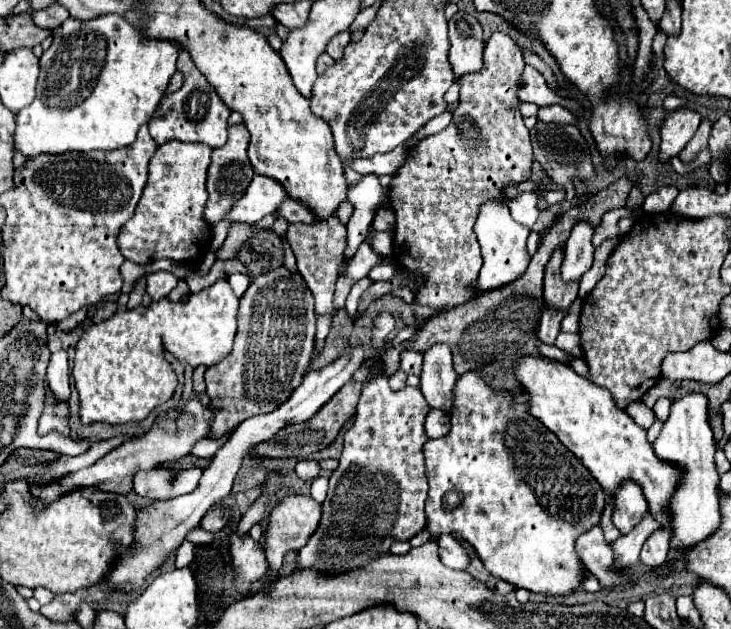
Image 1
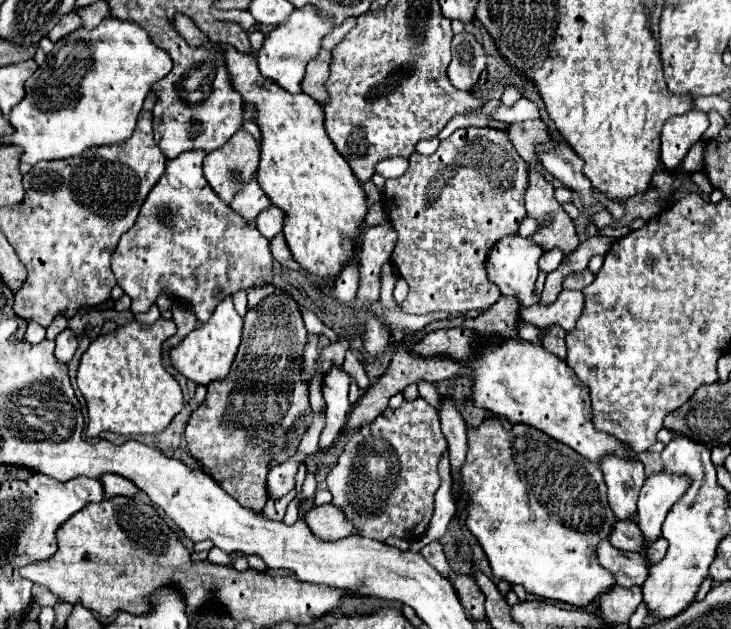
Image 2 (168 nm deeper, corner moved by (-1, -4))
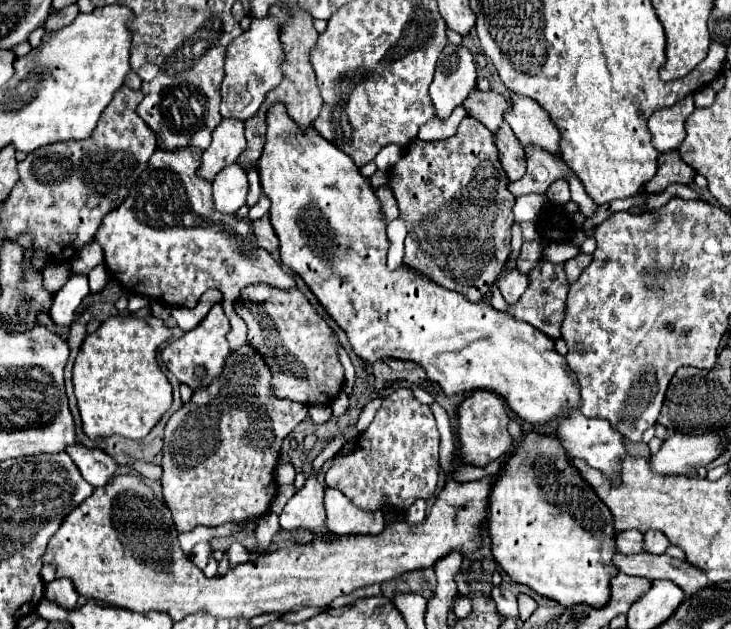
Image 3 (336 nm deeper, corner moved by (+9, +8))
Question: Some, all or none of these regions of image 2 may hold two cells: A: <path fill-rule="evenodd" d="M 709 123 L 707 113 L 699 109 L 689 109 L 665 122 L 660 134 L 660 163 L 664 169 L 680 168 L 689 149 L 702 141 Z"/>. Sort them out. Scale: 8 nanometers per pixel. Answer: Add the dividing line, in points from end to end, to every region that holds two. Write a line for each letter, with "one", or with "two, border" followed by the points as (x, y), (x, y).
A: one

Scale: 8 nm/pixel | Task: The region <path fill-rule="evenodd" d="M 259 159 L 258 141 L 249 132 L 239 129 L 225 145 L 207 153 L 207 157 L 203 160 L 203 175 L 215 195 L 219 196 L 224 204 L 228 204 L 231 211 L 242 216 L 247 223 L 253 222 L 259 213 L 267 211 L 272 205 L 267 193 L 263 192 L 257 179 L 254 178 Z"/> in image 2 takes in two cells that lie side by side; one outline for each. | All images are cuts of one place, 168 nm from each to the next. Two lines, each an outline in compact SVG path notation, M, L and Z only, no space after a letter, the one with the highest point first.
M239 129L225 145L207 153L207 157L203 160L203 175L215 195L219 196L224 204L229 204L235 194L254 178L259 159L258 141L249 132Z
M252 178L243 186L242 190L235 194L228 205L231 207L231 211L242 216L248 223L253 222L259 213L267 211L272 203L267 197L267 193L259 187L257 179Z

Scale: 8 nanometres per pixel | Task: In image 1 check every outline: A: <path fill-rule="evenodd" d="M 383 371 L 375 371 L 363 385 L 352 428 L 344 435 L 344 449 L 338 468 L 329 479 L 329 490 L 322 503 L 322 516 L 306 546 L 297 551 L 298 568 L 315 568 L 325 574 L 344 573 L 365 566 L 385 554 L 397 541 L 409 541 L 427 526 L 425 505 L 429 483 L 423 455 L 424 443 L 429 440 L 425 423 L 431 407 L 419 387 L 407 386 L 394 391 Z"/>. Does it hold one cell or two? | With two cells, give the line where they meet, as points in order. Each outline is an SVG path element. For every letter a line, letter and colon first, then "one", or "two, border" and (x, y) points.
A: one

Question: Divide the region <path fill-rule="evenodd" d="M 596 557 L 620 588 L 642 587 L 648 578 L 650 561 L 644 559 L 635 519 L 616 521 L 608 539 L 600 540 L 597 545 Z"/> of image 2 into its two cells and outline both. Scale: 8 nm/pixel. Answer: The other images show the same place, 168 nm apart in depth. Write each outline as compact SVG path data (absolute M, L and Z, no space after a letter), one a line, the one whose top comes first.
M635 519L616 521L608 539L618 550L643 553L640 530Z
M609 539L600 540L596 557L600 566L613 575L615 585L620 588L642 587L648 578L650 561L644 559L643 553L618 550L609 543Z

